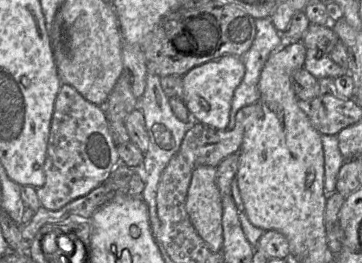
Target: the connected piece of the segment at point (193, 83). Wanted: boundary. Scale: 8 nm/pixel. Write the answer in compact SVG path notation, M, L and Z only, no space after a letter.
M226 55L196 66L182 76L183 102L192 120L217 130L225 130L233 94L245 73L245 66L238 56Z

